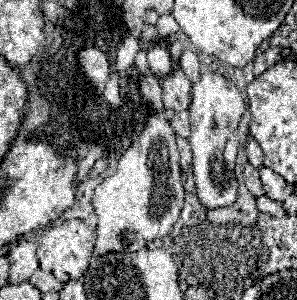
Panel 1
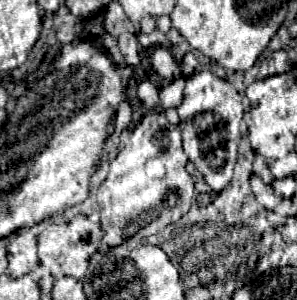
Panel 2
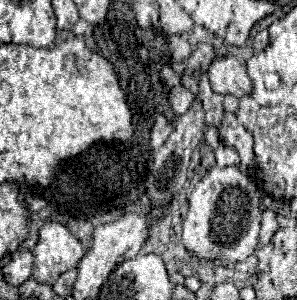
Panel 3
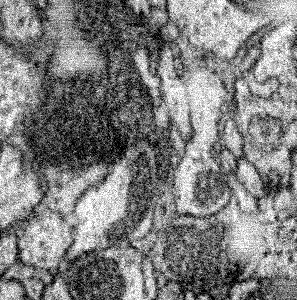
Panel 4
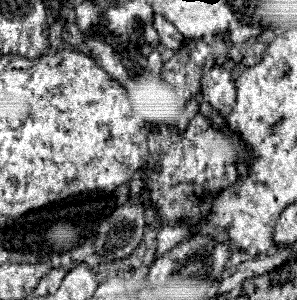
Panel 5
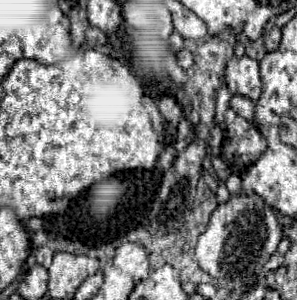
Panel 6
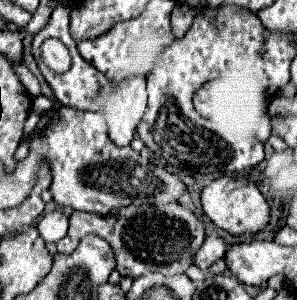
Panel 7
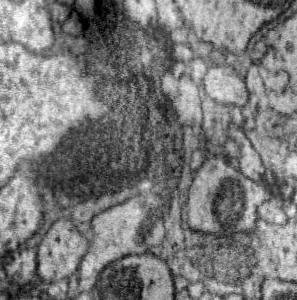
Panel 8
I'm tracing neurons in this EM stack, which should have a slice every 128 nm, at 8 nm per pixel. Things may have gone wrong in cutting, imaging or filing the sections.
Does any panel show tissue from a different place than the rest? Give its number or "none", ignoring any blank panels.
7

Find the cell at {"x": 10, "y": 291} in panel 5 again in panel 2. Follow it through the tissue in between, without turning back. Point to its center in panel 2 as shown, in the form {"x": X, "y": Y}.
{"x": 65, "y": 249}

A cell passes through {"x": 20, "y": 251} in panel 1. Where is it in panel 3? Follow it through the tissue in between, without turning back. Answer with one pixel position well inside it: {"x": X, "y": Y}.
{"x": 21, "y": 268}

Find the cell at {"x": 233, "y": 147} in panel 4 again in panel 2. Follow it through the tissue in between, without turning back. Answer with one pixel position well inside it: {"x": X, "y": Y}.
{"x": 261, "y": 168}

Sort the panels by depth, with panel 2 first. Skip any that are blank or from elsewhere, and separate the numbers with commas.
2, 1, 4, 8, 3, 6, 5

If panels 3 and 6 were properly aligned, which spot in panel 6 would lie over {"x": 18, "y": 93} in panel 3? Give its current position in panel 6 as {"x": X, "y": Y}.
{"x": 31, "y": 109}

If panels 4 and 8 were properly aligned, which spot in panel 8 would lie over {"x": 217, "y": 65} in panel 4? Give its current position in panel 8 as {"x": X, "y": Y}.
{"x": 228, "y": 66}

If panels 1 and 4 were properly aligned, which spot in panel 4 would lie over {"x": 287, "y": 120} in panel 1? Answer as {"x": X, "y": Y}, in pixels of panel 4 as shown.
{"x": 274, "y": 121}

